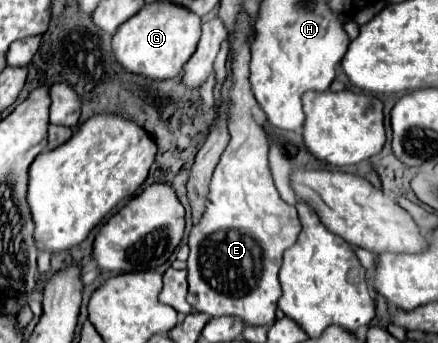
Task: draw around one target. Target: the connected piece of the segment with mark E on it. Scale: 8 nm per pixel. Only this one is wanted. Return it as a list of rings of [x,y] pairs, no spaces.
[[[239,16],[235,34],[229,40],[229,48],[233,50],[233,88],[231,88],[231,120],[229,120],[229,132],[231,142],[227,150],[221,156],[221,162],[217,164],[209,192],[205,202],[205,212],[191,228],[189,234],[189,260],[187,260],[187,280],[189,280],[189,294],[187,302],[197,310],[207,314],[209,318],[219,316],[233,316],[239,318],[245,326],[271,326],[275,322],[275,310],[277,300],[281,298],[281,284],[279,284],[279,268],[283,252],[297,240],[301,232],[301,222],[297,218],[295,206],[289,206],[279,198],[279,192],[273,184],[269,162],[267,162],[267,138],[263,128],[257,124],[253,112],[257,108],[257,102],[251,94],[249,86],[249,48],[247,48],[247,34],[249,34],[249,22],[247,16]]]

